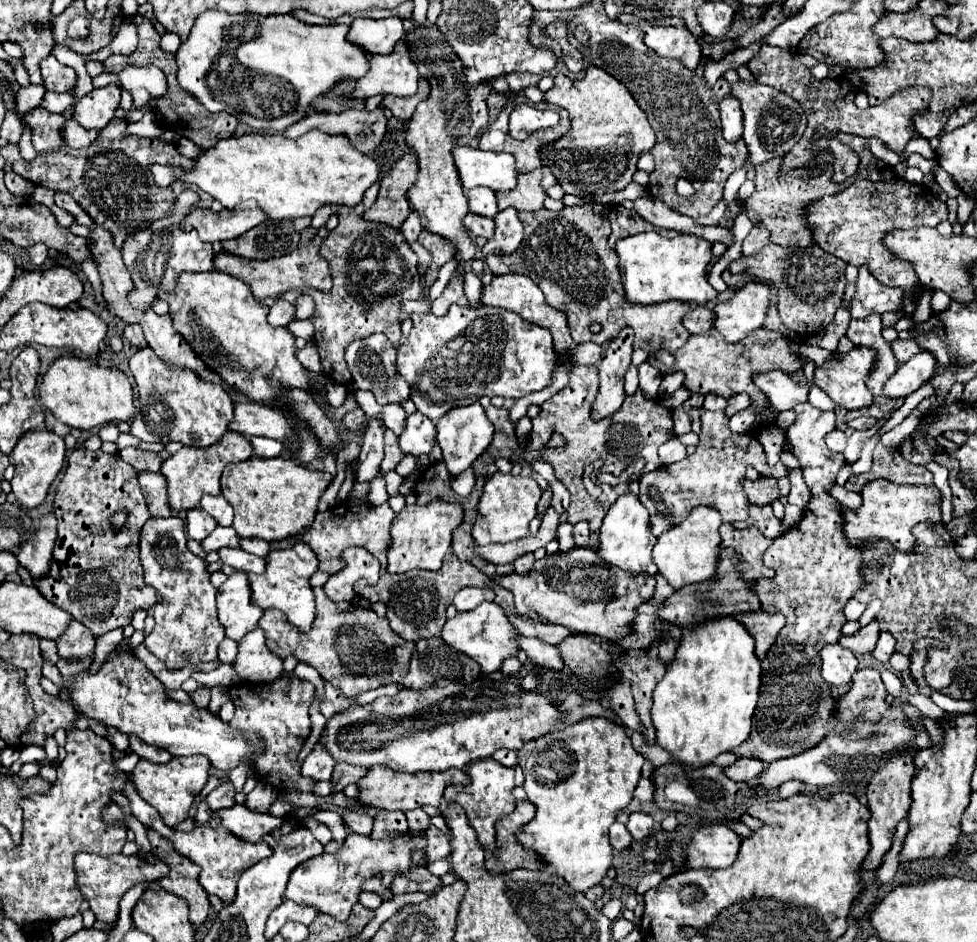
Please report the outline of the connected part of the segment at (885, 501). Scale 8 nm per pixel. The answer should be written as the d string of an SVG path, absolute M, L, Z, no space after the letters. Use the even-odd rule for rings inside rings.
M875 479L863 489L863 505L853 513L845 507L845 535L851 541L869 541L869 539L885 539L893 543L899 551L915 551L917 541L913 535L913 527L917 523L941 525L941 491L935 485L917 487L917 485L899 485L887 479Z

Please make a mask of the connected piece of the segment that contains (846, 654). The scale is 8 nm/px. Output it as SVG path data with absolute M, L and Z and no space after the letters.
M835 643L835 645L825 645L819 651L819 655L823 659L821 675L829 685L841 687L841 685L851 683L851 677L857 671L859 661L849 649Z

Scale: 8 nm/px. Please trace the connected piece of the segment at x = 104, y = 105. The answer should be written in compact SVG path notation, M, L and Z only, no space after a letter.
M107 85L101 89L93 89L81 101L75 103L75 119L85 129L101 129L105 127L121 107L121 87Z

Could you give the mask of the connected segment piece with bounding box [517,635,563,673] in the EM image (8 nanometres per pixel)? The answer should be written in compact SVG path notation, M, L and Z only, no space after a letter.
M523 635L517 637L517 643L519 643L519 647L529 655L529 659L537 665L535 673L541 673L541 671L545 671L545 669L561 669L561 667L563 667L561 655L559 655L559 651L557 651L553 645L543 643L543 641L539 641L539 639L523 637Z

